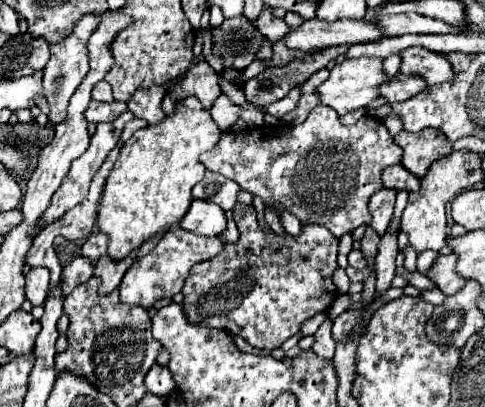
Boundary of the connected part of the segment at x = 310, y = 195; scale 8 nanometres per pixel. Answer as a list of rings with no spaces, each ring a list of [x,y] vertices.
[[[318,104],[306,122],[292,126],[278,126],[278,128],[252,128],[244,132],[224,132],[220,142],[214,150],[204,152],[200,162],[234,182],[242,190],[252,192],[254,196],[262,196],[264,204],[274,206],[278,212],[290,210],[300,222],[304,224],[320,224],[326,226],[336,238],[344,236],[346,232],[356,230],[362,224],[370,222],[368,200],[374,192],[382,188],[382,170],[392,164],[400,164],[402,148],[394,144],[384,128],[382,120],[374,120],[372,116],[364,116],[354,126],[344,126],[334,110],[328,106]]]

